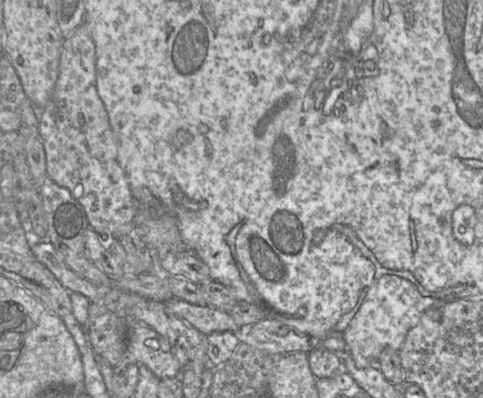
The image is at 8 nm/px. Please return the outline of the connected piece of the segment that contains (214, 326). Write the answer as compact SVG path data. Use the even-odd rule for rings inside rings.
M176 298L164 301L164 305L167 312L179 317L206 336L216 331L237 332L240 329L226 311L207 305L194 305Z

